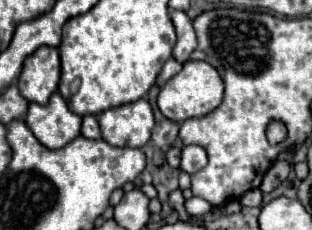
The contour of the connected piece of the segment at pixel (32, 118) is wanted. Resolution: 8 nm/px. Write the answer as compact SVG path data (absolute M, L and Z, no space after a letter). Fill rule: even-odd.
M54 93L46 105L28 103L26 125L34 137L48 149L60 149L80 135L82 117L68 109L60 93Z

